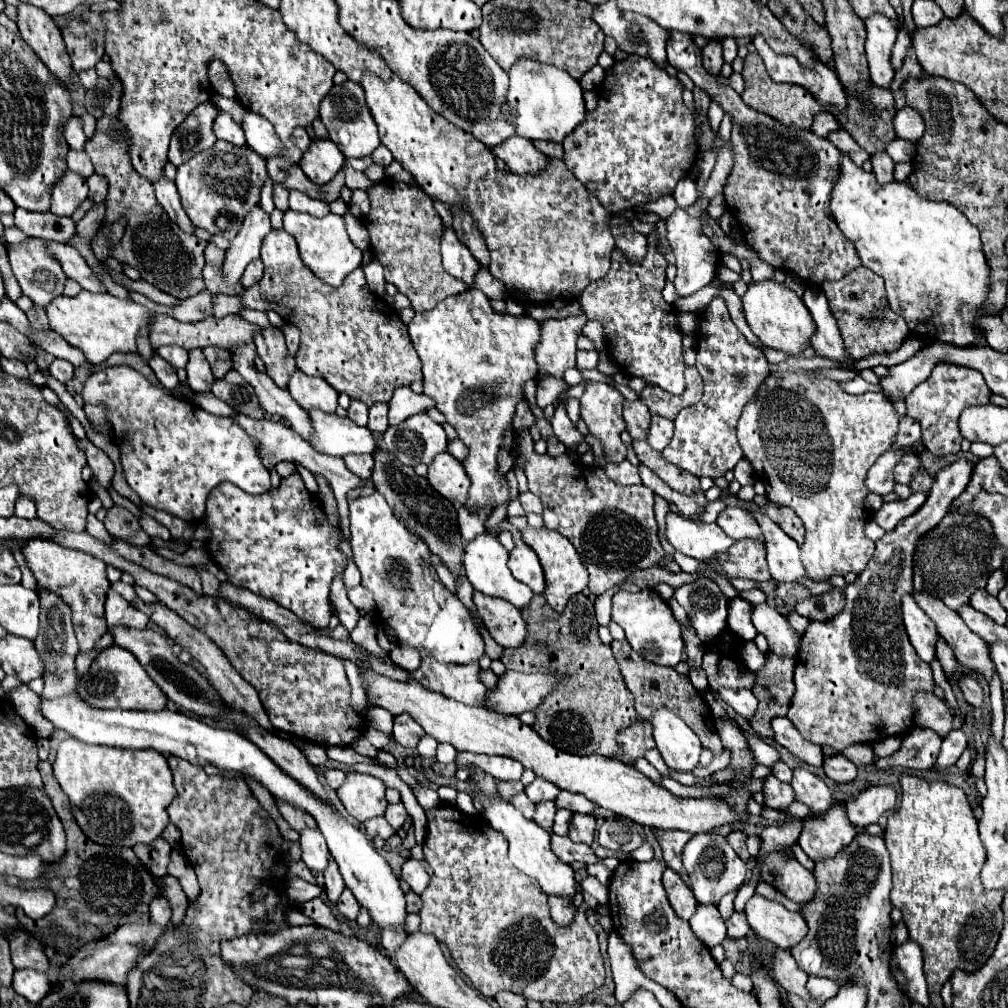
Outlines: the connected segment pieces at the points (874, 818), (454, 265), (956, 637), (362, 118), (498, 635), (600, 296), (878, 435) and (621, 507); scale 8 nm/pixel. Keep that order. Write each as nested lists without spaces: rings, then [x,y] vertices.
[[[890,786],[866,788],[850,802],[846,802],[848,818],[852,824],[866,828],[868,824],[878,822],[878,818],[896,806],[896,792]]]
[[[444,228],[444,236],[440,240],[440,252],[446,272],[472,286],[480,264],[472,256],[470,248],[456,236],[454,228]]]
[[[926,590],[914,592],[912,596],[916,604],[934,620],[938,634],[950,644],[956,658],[966,668],[976,670],[986,680],[990,680],[990,676],[994,674],[994,664],[990,660],[986,642],[980,636],[972,634],[968,626],[962,622],[962,618],[954,610],[950,610],[938,596],[928,594]]]
[[[344,82],[334,86],[328,96],[324,96],[322,104],[320,104],[320,118],[324,122],[324,126],[330,132],[330,140],[338,144],[338,148],[342,150],[342,154],[346,158],[362,158],[362,156],[370,156],[378,146],[380,146],[380,138],[378,138],[378,128],[374,124],[374,118],[366,106],[366,98],[364,98],[364,88],[356,82]]]
[[[474,592],[474,604],[486,630],[502,648],[520,648],[520,644],[524,644],[528,628],[524,616],[520,616],[520,608],[506,600],[488,598],[482,592]]]
[[[652,232],[648,236],[648,254],[634,266],[630,266],[620,250],[614,250],[610,272],[602,280],[592,282],[578,300],[588,318],[604,322],[604,332],[610,342],[608,352],[622,370],[630,376],[640,376],[662,390],[682,394],[686,390],[682,334],[678,328],[678,312],[662,298],[668,262],[656,250],[656,244],[656,234]]]
[[[800,370],[790,378],[786,374],[772,372],[764,380],[764,386],[760,386],[754,398],[744,406],[736,436],[744,458],[756,472],[756,478],[764,482],[768,500],[772,504],[794,508],[804,522],[806,540],[800,546],[802,562],[808,576],[816,582],[822,582],[834,574],[860,574],[874,554],[874,542],[864,534],[864,526],[870,520],[870,514],[864,506],[864,500],[870,492],[864,480],[876,458],[892,448],[898,434],[900,416],[888,396],[882,392],[854,396],[844,392],[836,380],[810,374],[812,372],[808,370]]]
[[[520,430],[516,434],[516,452],[522,456],[528,456],[524,472],[528,478],[530,492],[542,500],[544,526],[560,532],[562,536],[566,536],[574,544],[576,552],[580,554],[582,564],[590,572],[588,588],[592,594],[600,596],[608,588],[620,584],[626,576],[634,574],[636,570],[650,568],[662,560],[664,550],[662,550],[660,540],[658,540],[658,528],[656,528],[656,520],[654,520],[654,492],[650,488],[644,488],[644,484],[634,484],[634,486],[616,484],[606,476],[604,468],[586,466],[582,462],[572,460],[568,454],[562,454],[556,458],[548,456],[548,454],[540,456],[532,450],[532,446],[534,446],[534,442],[532,442],[530,432]]]

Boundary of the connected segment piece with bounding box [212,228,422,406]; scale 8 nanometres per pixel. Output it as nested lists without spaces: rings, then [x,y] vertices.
[[[272,228],[262,240],[260,258],[264,262],[262,280],[236,296],[214,294],[214,318],[236,314],[242,308],[278,312],[284,322],[298,326],[302,332],[300,350],[296,354],[298,368],[308,376],[324,378],[334,390],[362,400],[366,406],[388,402],[394,388],[422,380],[422,364],[410,342],[406,324],[400,320],[394,306],[384,298],[372,296],[360,268],[350,272],[346,282],[338,288],[324,284],[302,264],[296,240],[284,228]]]

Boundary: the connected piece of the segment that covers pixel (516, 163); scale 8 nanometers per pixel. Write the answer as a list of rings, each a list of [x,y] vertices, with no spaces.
[[[512,136],[504,140],[500,146],[492,148],[492,152],[496,158],[504,160],[508,170],[514,174],[538,172],[548,162],[548,158],[542,152],[538,152],[528,138],[520,138],[520,136]]]

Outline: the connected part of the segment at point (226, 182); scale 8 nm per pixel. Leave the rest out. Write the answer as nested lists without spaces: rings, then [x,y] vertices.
[[[218,140],[214,148],[196,154],[188,162],[178,166],[176,186],[186,214],[194,226],[208,230],[210,234],[222,234],[232,238],[238,232],[238,212],[240,220],[250,212],[256,202],[260,202],[260,190],[266,180],[266,162],[248,146],[232,146]]]

